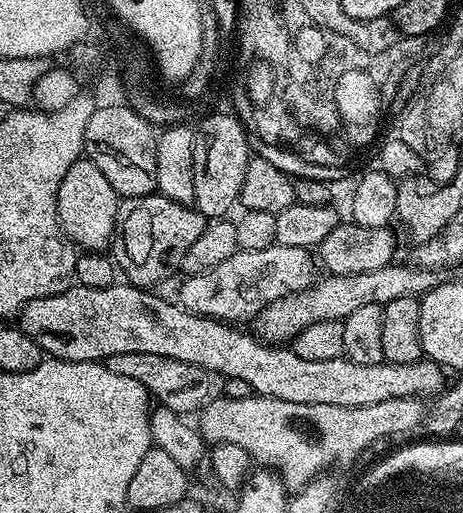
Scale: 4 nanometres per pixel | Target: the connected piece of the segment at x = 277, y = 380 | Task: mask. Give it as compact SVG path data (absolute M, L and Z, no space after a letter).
M73 284L68 290L59 292L58 295L43 296L42 299L31 300L26 306L23 306L19 315L19 325L23 332L27 332L27 336L31 336L31 340L35 340L35 344L39 344L42 355L50 358L58 358L59 360L67 360L68 362L99 362L104 363L106 358L111 356L123 356L123 352L147 352L151 356L167 356L175 360L183 360L187 364L195 364L202 366L210 375L216 376L221 374L222 379L238 378L243 380L243 384L247 384L250 391L254 395L262 398L278 398L279 400L291 400L295 404L339 404L347 408L359 408L363 404L383 404L383 400L395 400L396 398L420 398L424 399L425 394L428 396L436 396L446 389L447 377L446 371L438 366L435 362L422 360L415 364L391 364L390 362L381 361L379 364L355 364L351 359L340 356L331 360L303 360L298 356L292 348L286 348L281 344L270 344L260 337L251 335L245 331L245 328L238 328L236 325L228 322L218 322L215 318L203 318L200 314L192 314L190 310L185 310L176 301L168 302L165 298L160 298L159 295L153 294L152 289L134 286L132 284L114 284L107 288L87 288L80 284Z

